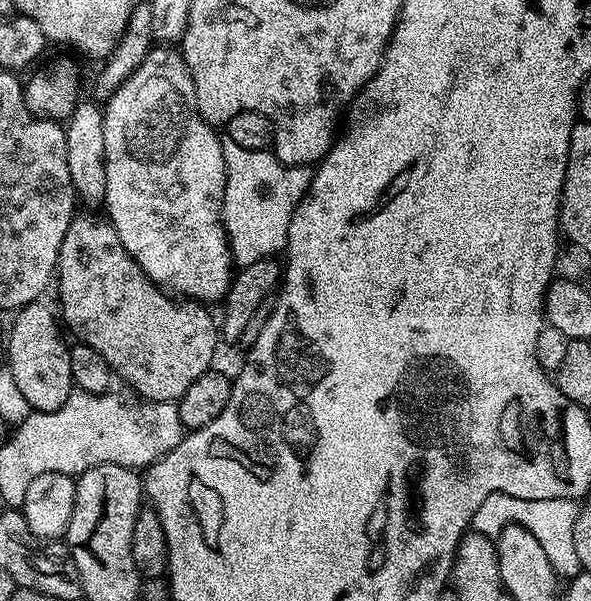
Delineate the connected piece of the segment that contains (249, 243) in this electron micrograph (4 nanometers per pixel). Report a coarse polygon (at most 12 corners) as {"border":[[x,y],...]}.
{"border":[[221,138],[238,267],[280,255],[308,166]]}

